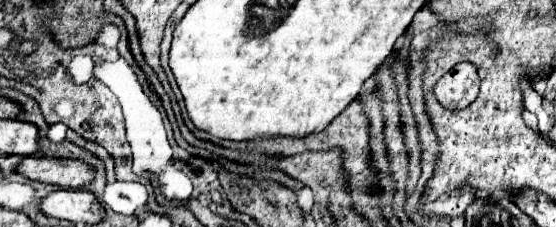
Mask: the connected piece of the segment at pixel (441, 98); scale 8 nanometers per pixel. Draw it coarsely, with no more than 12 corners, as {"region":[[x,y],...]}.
{"region":[[476,67],[445,73],[433,95],[445,109],[465,109],[479,93]]}

